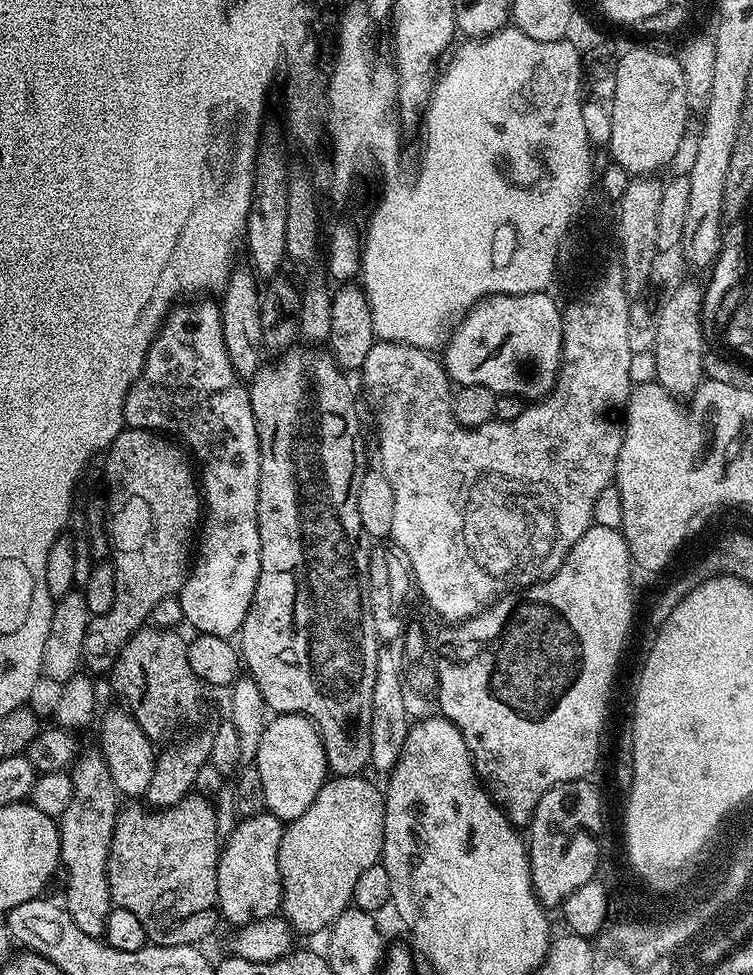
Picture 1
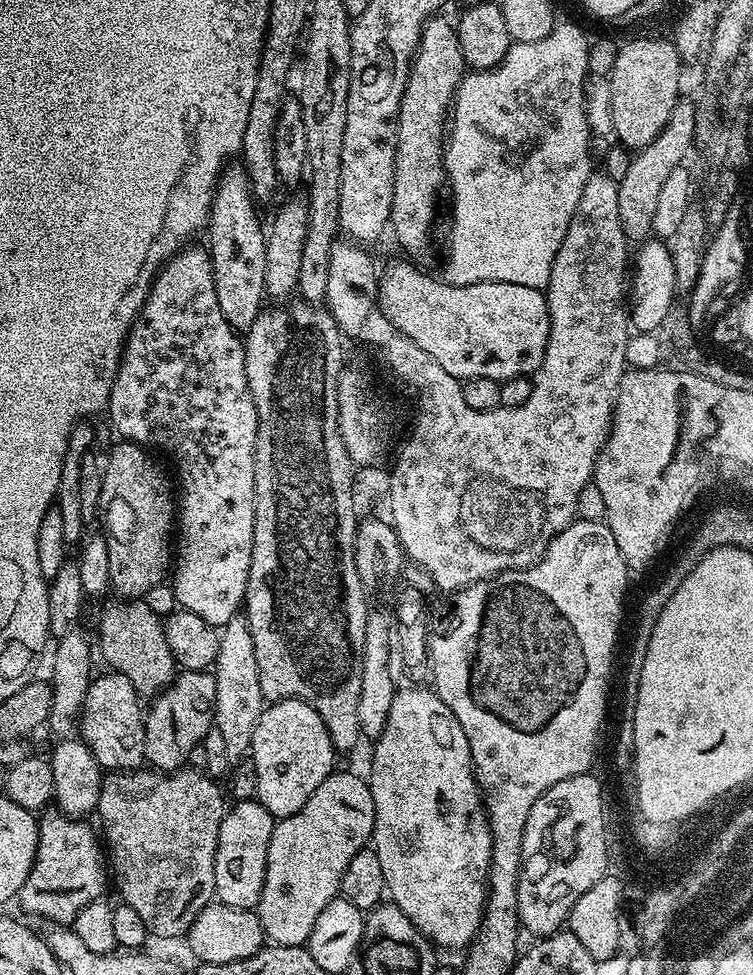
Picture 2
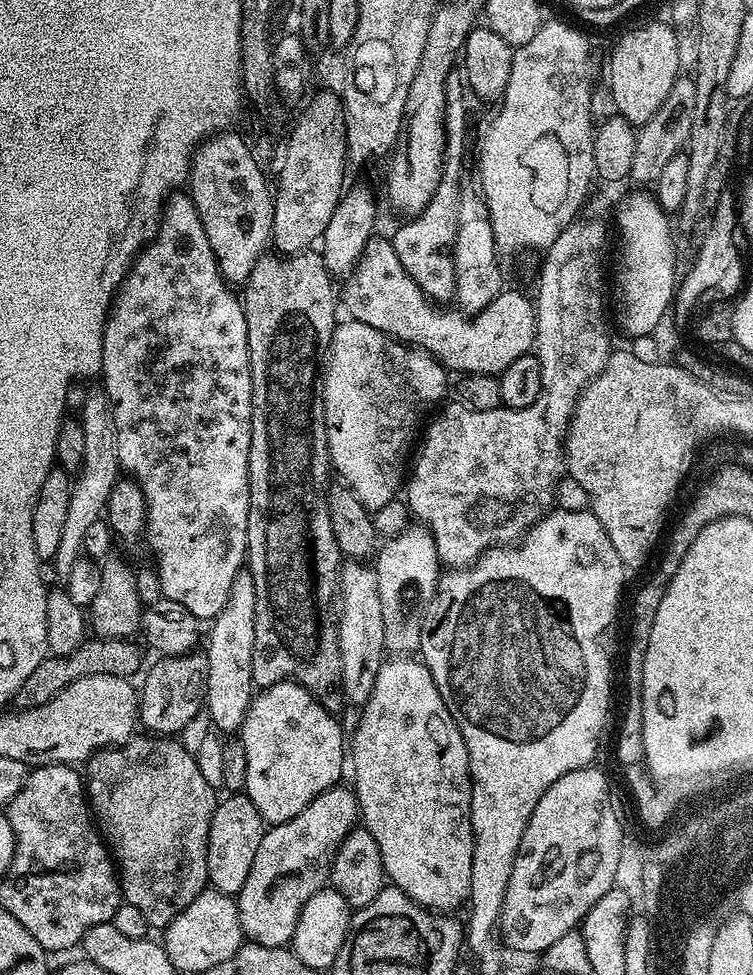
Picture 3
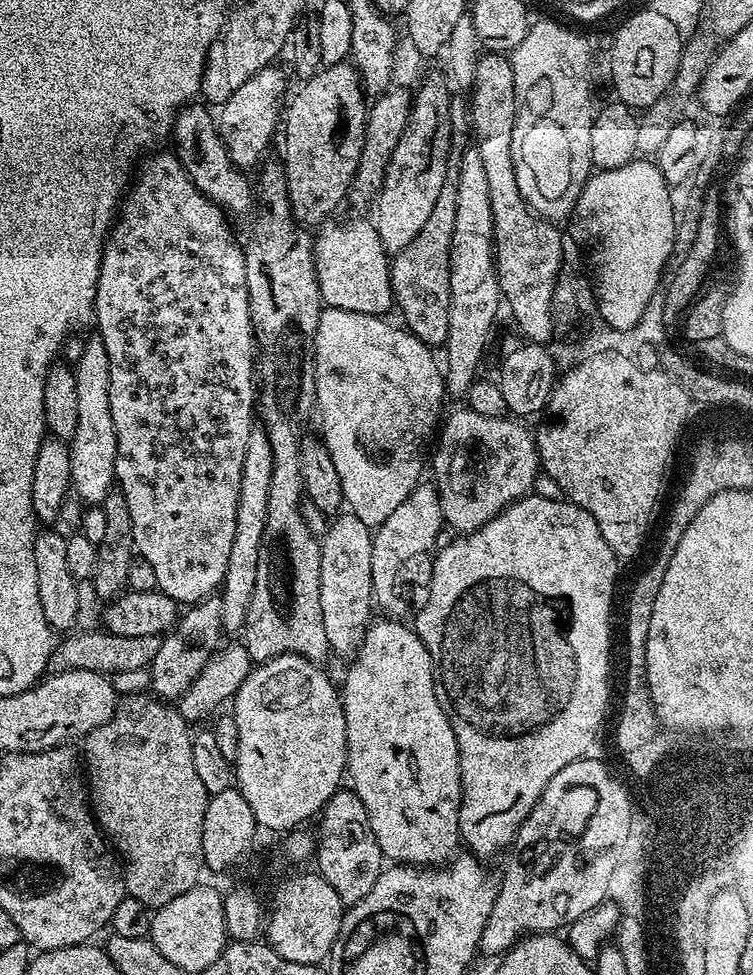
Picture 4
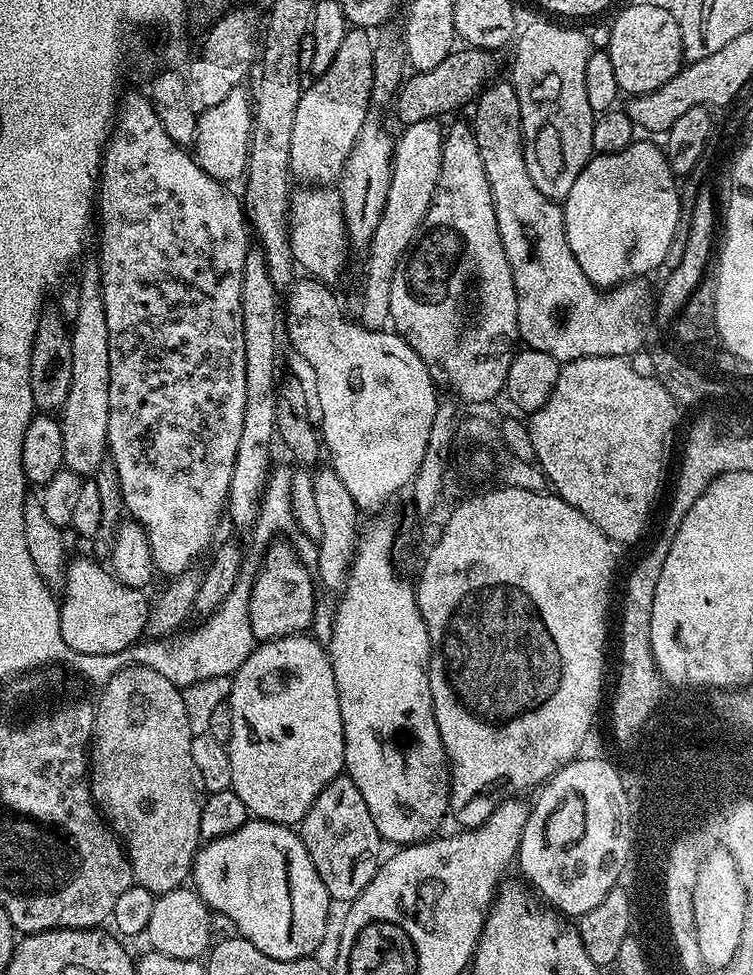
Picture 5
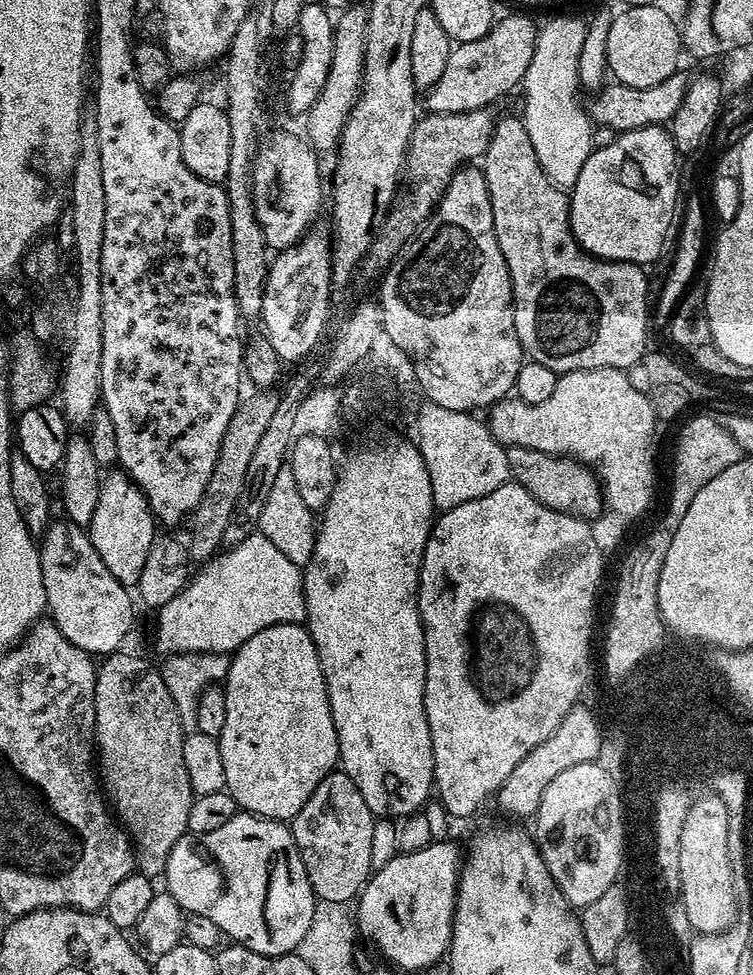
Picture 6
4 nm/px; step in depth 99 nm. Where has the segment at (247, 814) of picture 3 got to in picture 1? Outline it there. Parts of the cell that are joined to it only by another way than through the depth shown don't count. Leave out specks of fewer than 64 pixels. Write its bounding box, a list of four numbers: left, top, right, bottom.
[218,811,284,926]

